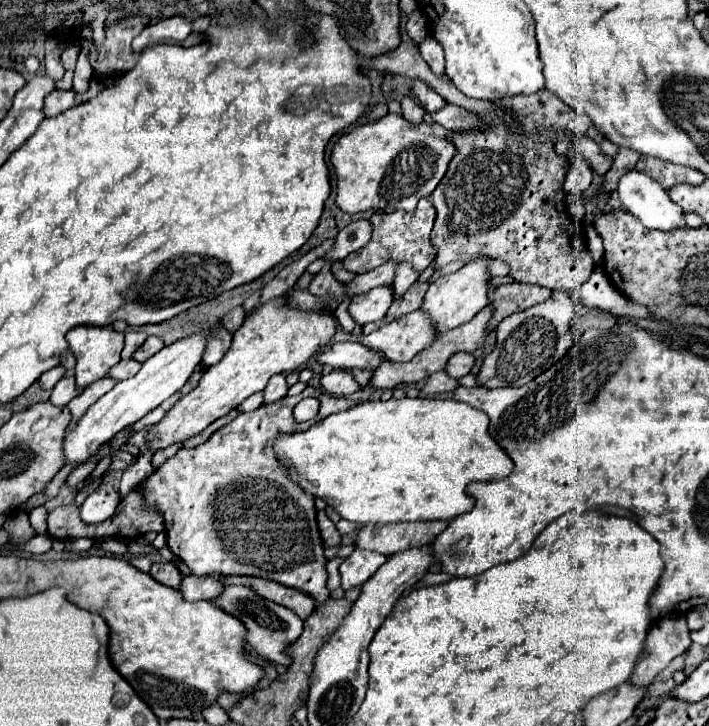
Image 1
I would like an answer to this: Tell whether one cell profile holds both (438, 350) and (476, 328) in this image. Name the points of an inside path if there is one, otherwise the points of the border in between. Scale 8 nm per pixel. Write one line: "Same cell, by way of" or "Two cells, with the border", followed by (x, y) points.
Same cell, by way of (456, 339)

